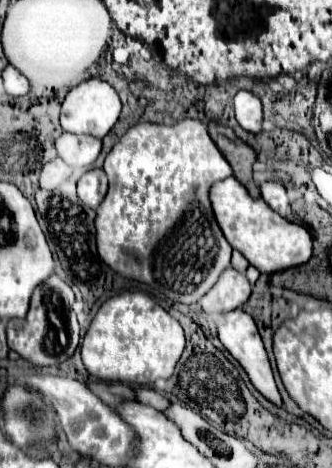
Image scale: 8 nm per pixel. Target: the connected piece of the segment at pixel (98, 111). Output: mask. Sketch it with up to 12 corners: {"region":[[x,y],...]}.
{"region":[[103,79],[67,93],[61,127],[103,139],[117,123],[121,101]]}

